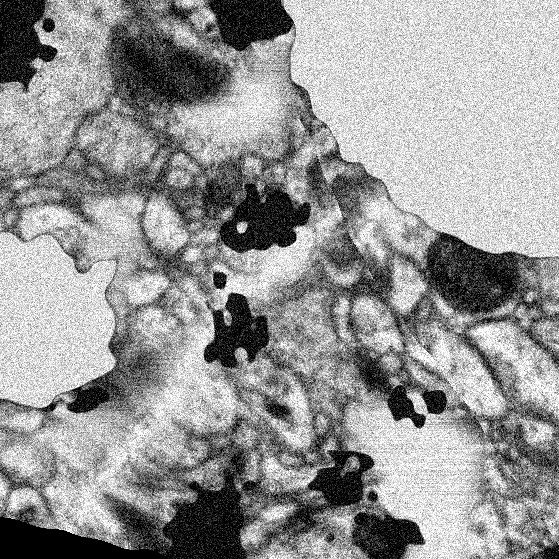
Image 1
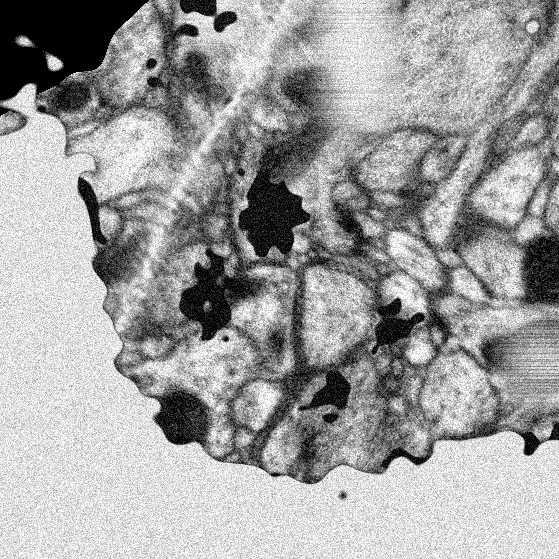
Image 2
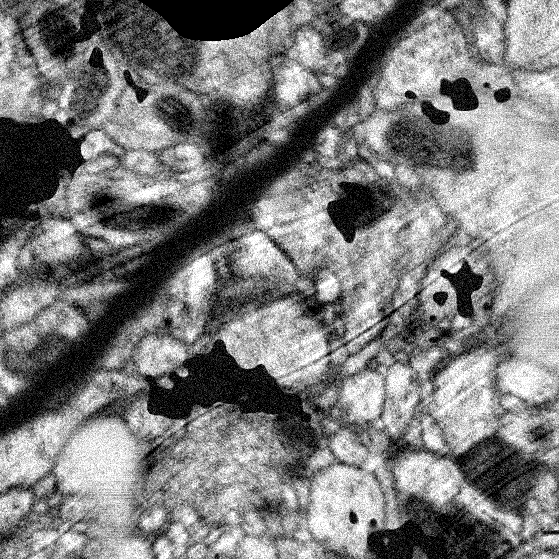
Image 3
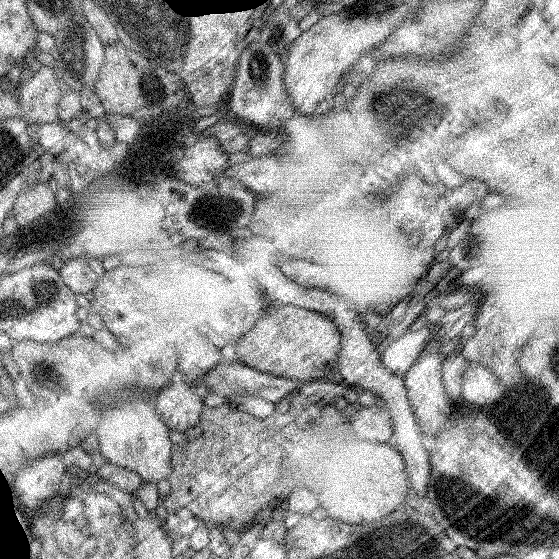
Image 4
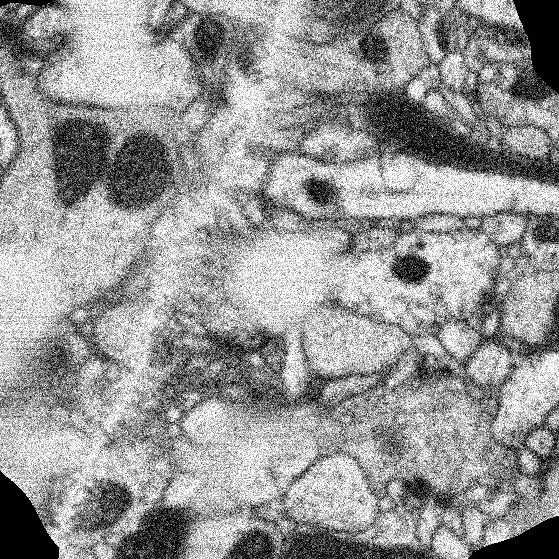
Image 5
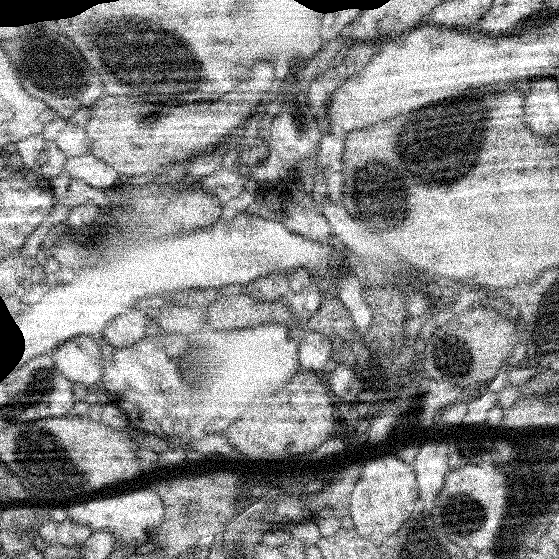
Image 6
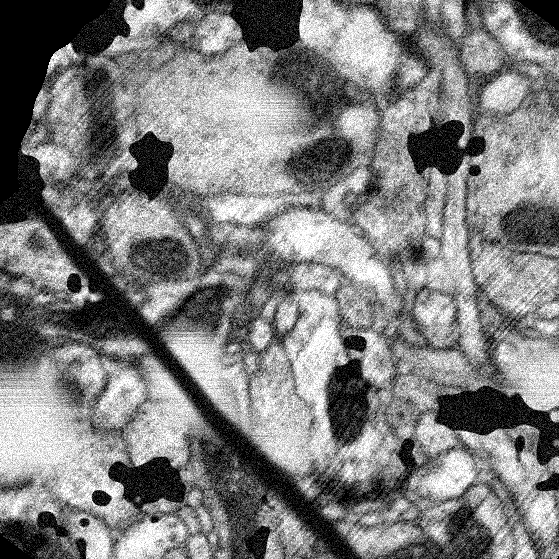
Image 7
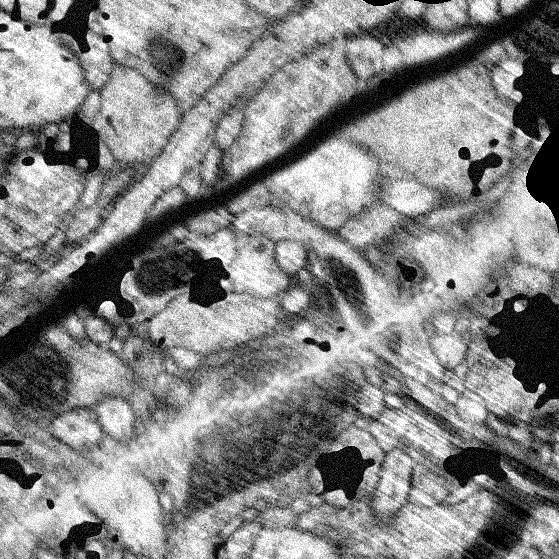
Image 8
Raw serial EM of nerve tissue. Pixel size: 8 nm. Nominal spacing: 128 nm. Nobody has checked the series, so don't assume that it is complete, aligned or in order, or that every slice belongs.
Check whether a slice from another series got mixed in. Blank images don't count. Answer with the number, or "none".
none

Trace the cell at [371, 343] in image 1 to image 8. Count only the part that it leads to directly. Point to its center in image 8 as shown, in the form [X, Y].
[80, 429]

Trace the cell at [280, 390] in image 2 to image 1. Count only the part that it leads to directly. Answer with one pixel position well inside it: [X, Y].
[406, 286]

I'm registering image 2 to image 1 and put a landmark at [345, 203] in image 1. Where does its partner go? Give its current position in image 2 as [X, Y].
[261, 295]

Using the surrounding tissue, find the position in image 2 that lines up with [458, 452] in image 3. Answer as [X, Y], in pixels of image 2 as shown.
[516, 290]

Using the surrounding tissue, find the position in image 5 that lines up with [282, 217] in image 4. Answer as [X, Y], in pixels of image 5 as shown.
[270, 210]

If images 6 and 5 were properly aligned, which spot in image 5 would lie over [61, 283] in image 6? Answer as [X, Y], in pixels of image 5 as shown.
[493, 176]

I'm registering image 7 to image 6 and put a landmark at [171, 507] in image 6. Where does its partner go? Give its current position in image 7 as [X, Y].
[288, 548]

